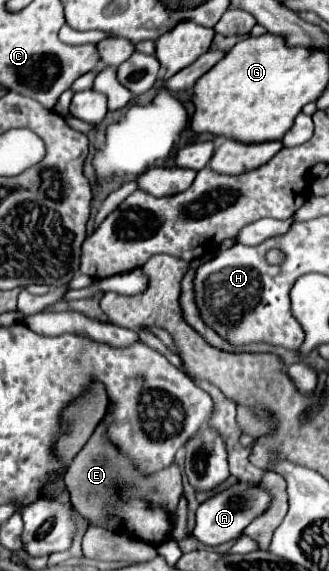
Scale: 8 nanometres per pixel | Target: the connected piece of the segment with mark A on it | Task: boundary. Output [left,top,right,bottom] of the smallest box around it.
[194,483,270,547]

